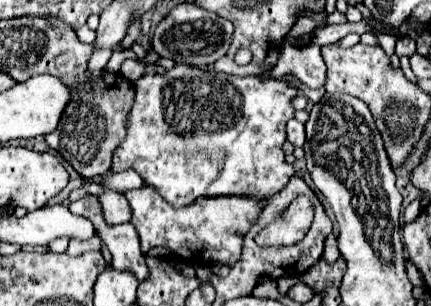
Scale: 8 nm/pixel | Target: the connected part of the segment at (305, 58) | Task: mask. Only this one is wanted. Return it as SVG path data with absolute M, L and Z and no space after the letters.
M289 42L283 44L279 52L279 60L273 69L261 74L263 78L279 78L283 72L295 74L301 82L305 82L309 88L323 88L325 86L325 62L321 56L319 44L307 44L307 46L293 46Z

